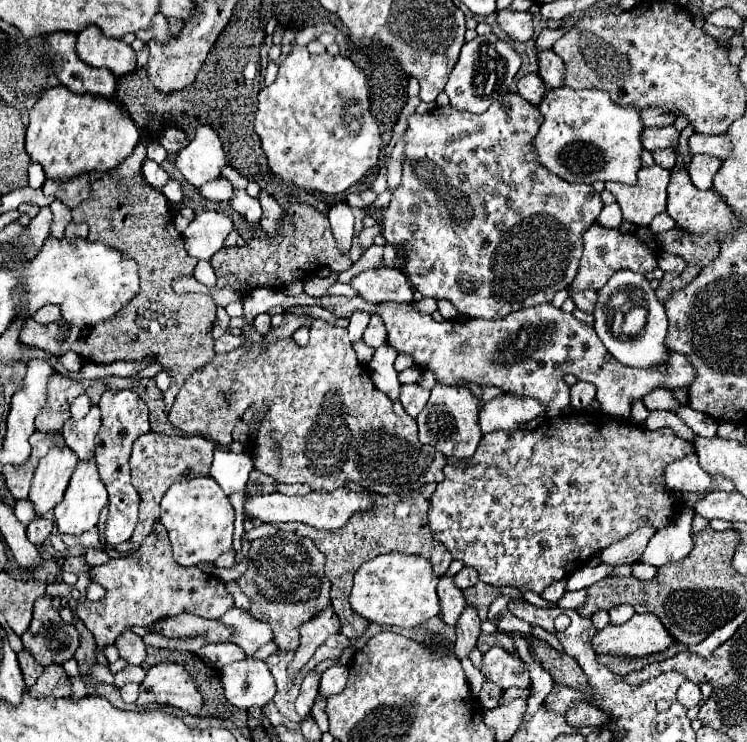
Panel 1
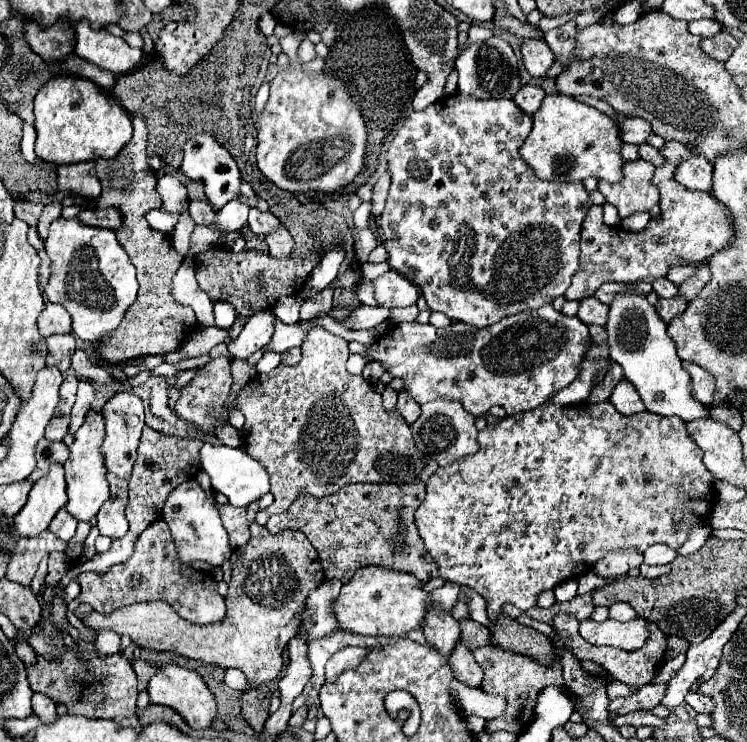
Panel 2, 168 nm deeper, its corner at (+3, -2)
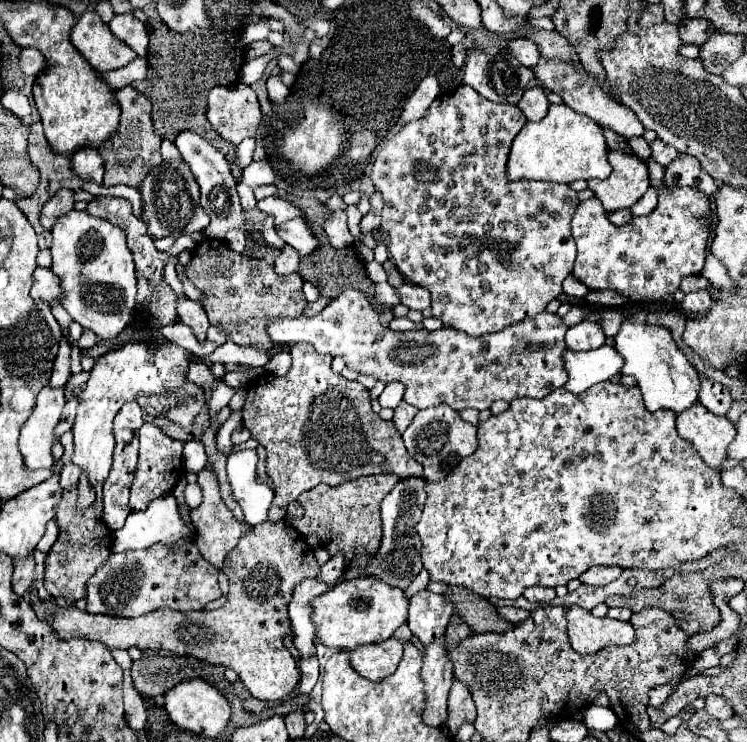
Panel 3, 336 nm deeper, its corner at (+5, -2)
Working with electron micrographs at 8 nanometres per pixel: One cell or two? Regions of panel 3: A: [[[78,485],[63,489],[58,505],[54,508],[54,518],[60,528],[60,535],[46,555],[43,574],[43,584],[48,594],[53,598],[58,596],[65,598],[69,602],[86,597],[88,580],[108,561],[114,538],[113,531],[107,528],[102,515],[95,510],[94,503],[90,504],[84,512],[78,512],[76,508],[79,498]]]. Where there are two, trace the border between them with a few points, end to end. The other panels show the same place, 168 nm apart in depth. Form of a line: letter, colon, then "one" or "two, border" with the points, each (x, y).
A: one

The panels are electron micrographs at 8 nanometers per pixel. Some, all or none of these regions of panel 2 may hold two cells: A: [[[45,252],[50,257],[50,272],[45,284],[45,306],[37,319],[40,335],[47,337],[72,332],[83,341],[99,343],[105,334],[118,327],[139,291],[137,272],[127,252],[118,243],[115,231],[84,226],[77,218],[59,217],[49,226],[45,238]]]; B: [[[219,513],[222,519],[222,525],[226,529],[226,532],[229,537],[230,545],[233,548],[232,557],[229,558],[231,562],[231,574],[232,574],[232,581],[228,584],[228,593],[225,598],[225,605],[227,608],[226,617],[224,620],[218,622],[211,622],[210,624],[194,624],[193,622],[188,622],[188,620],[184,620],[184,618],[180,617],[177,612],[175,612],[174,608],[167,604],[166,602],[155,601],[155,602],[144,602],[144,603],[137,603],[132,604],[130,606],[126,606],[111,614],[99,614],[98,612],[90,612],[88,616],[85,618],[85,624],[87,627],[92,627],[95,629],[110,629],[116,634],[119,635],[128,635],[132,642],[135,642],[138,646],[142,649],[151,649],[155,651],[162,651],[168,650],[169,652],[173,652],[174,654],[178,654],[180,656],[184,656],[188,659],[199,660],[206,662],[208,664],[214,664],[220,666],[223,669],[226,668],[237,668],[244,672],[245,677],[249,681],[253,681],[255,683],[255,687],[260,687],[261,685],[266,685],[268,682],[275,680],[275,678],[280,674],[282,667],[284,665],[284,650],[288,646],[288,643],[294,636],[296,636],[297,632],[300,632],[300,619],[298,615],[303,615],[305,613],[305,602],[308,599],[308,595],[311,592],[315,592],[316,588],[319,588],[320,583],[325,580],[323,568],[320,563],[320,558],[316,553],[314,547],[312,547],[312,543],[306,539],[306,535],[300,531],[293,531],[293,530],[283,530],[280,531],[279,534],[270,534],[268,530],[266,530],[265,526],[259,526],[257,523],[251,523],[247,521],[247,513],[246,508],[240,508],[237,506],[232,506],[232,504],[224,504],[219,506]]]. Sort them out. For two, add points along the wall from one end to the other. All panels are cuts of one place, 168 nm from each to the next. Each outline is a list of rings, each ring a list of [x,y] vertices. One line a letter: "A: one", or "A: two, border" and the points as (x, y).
A: two, border (45, 301), (60, 303), (63, 306), (70, 317), (72, 331)
B: two, border (250, 524), (248, 526), (249, 538), (242, 545), (233, 549)

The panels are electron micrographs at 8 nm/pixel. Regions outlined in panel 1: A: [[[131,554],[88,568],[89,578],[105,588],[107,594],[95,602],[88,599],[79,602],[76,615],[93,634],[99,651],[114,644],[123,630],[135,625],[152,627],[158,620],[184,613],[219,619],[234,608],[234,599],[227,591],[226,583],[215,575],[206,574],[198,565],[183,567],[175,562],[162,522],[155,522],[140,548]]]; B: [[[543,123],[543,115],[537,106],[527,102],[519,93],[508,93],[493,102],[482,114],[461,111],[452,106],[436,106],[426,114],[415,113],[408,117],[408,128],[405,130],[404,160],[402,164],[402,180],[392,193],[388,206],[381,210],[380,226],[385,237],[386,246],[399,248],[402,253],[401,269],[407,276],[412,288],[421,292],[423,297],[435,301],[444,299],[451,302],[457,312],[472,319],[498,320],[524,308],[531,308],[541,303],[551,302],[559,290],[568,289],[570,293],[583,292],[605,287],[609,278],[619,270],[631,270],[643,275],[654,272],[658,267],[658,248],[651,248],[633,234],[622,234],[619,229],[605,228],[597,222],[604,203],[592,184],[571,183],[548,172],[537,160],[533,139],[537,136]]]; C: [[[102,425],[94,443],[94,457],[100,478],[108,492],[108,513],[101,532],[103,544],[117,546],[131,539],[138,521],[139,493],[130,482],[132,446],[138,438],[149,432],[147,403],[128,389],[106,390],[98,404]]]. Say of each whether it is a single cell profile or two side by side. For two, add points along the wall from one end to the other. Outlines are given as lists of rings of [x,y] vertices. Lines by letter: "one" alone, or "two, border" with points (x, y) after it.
A: one
B: two, border (596, 221), (582, 234), (582, 249), (578, 268), (570, 282), (570, 286), (567, 288)
C: one

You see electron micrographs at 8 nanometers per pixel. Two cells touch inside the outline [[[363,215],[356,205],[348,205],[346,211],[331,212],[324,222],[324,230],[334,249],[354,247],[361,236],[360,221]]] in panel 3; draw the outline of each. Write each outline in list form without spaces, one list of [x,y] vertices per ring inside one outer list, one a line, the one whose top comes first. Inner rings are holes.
[[[348,205],[348,208],[346,208],[346,215],[348,229],[354,239],[358,240],[361,236],[360,221],[362,220],[363,215],[356,205]]]
[[[344,210],[331,212],[324,222],[324,230],[334,249],[344,249],[354,247],[356,240],[351,235],[347,225],[347,215]]]

